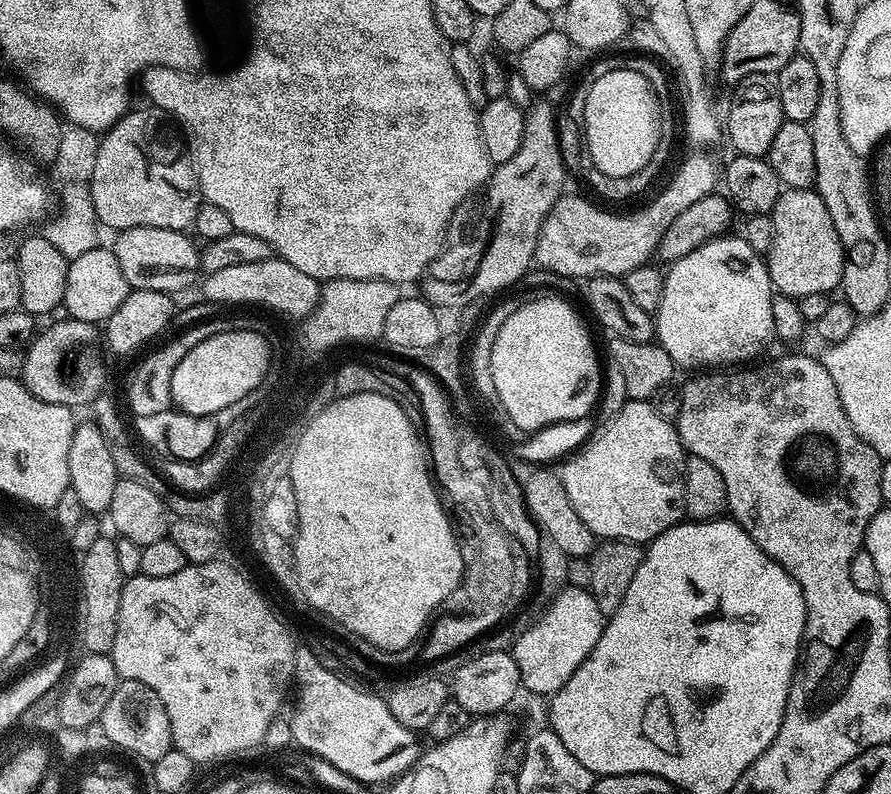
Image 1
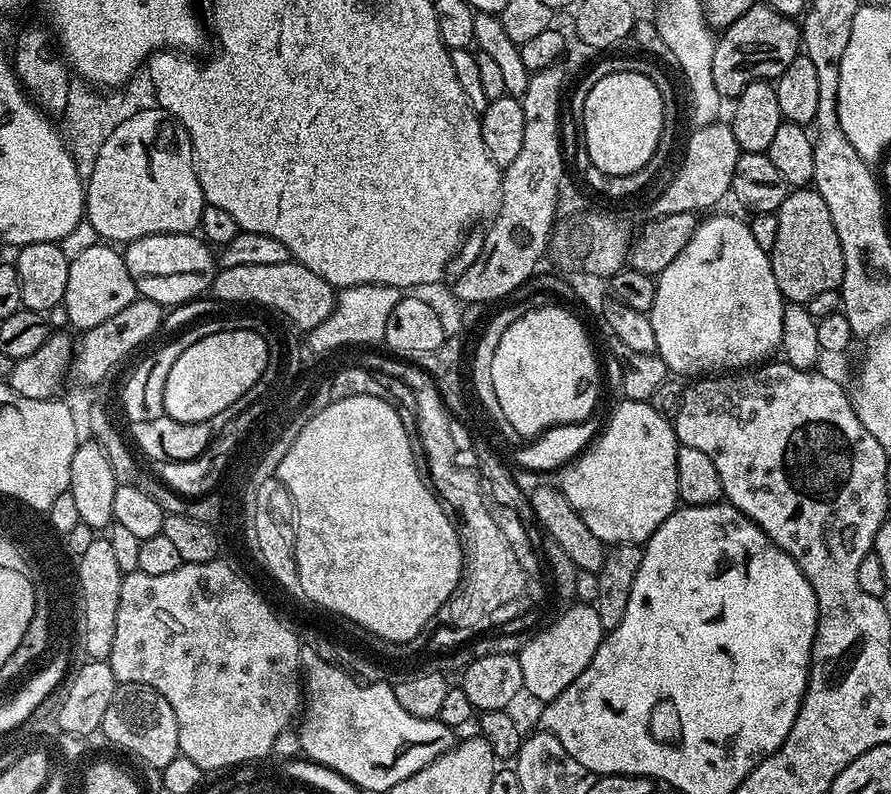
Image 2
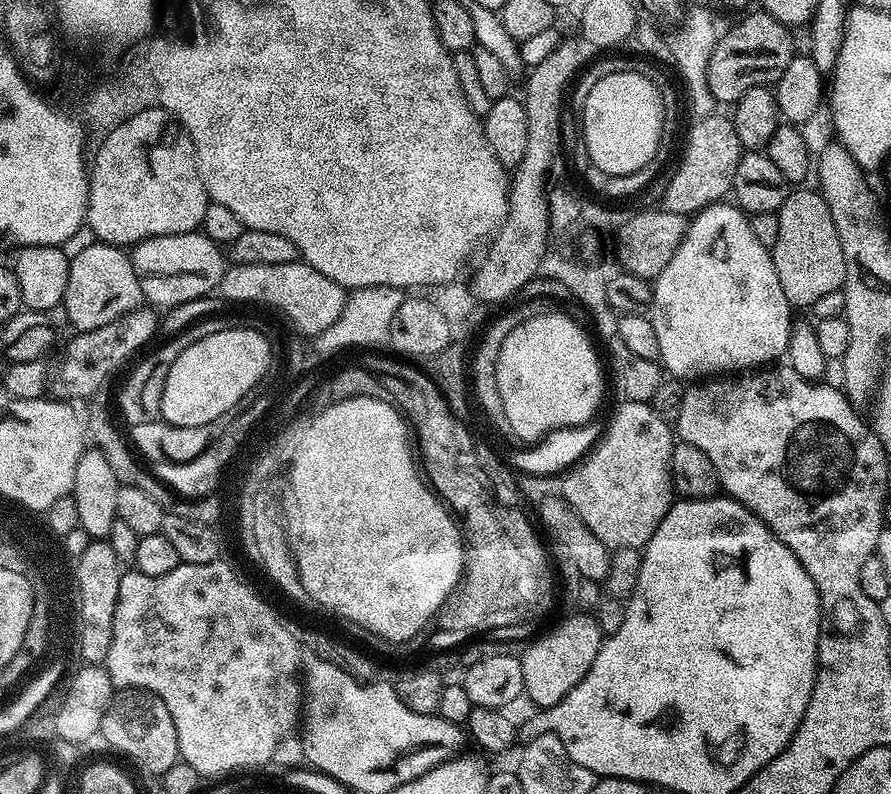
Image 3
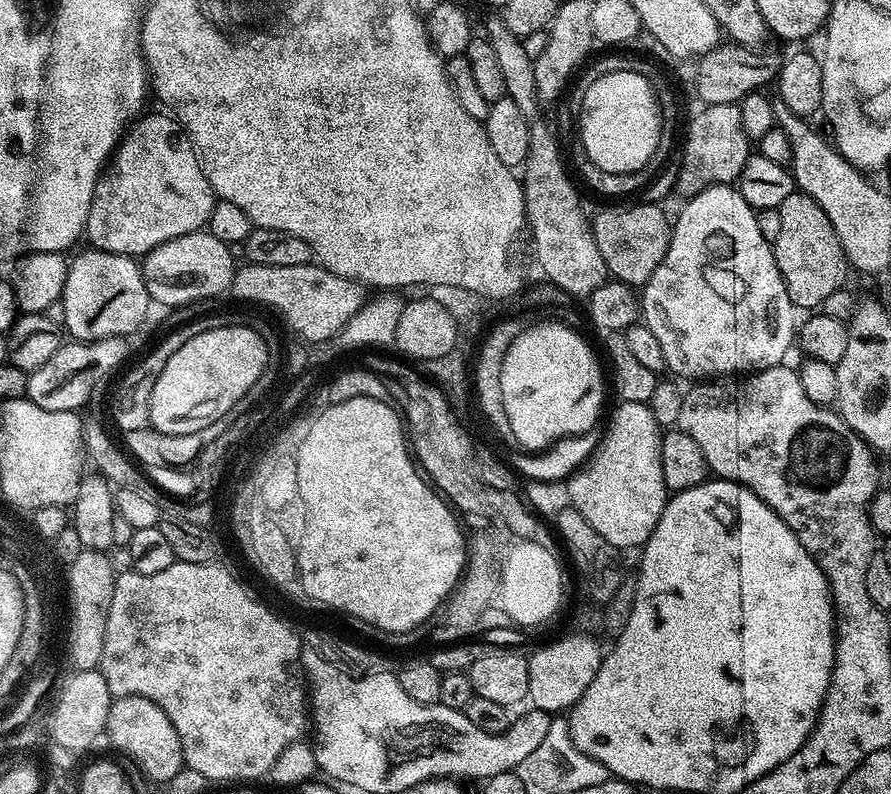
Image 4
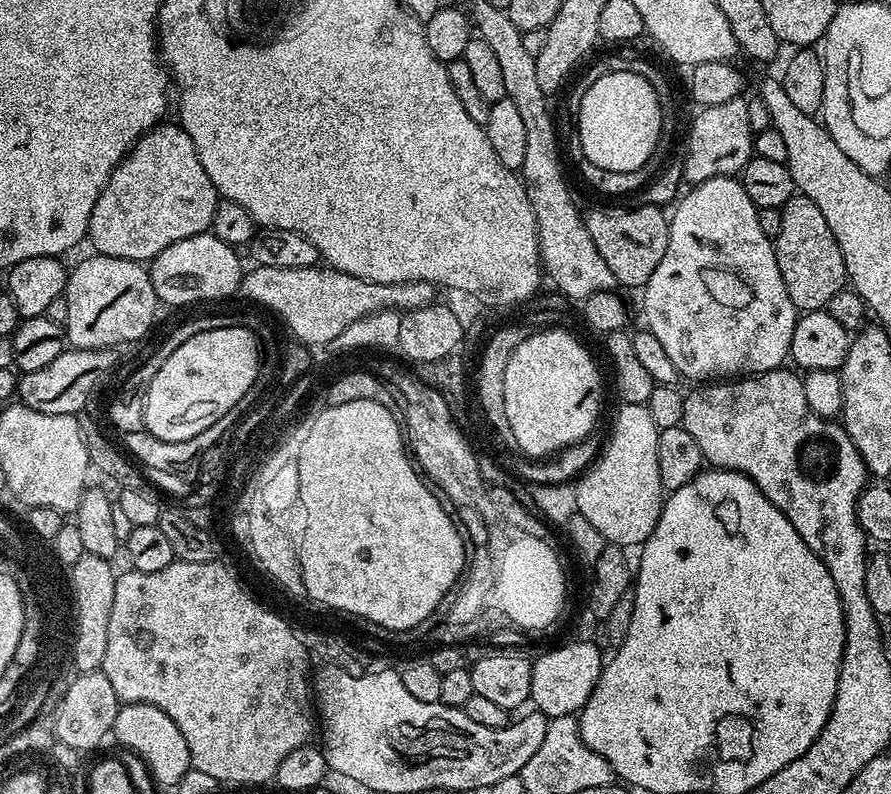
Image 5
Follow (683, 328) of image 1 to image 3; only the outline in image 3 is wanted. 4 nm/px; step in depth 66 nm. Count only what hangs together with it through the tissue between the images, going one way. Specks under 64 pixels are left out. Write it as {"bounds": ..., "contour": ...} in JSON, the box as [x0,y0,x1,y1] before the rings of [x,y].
{"bounds":[650,202,794,382],"contour":[[[713,202],[695,213],[687,221],[674,258],[666,262],[666,270],[652,284],[650,319],[654,334],[658,334],[659,363],[669,377],[692,382],[717,374],[756,370],[779,361],[776,359],[787,353],[794,309],[786,294],[782,294],[782,282],[778,282],[771,251],[754,238],[748,222],[749,217],[732,202]]]}

